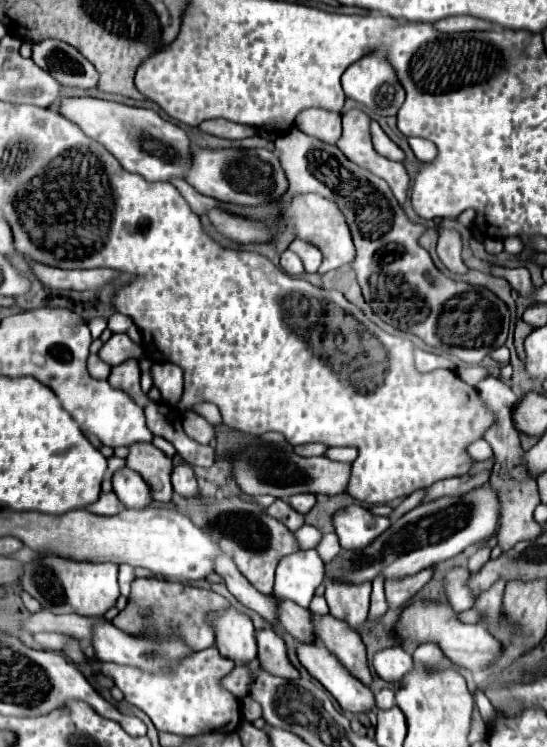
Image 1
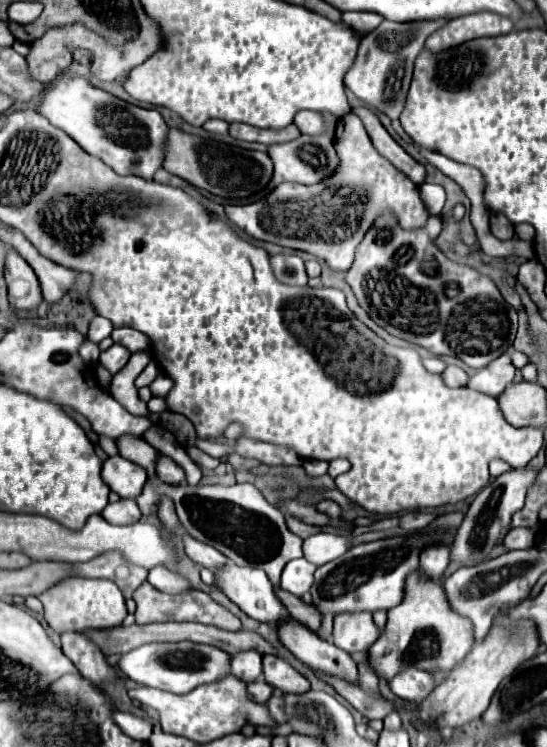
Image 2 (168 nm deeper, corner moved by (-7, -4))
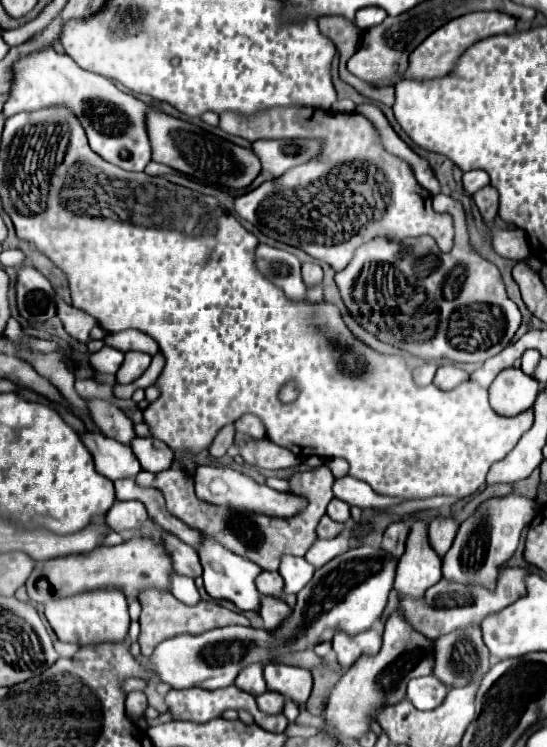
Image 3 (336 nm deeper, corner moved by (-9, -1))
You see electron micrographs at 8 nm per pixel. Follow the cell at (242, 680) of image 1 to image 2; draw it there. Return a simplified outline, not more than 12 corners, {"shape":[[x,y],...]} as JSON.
{"shape":[[263,679],[249,683],[247,693],[255,703],[267,703],[273,687]]}

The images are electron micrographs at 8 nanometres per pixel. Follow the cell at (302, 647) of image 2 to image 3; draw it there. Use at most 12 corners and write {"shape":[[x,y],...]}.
{"shape":[[263,596],[259,614],[265,630],[277,630],[291,608],[281,598]]}

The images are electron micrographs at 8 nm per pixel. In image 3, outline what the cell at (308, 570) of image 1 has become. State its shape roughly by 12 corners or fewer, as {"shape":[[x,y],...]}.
{"shape":[[287,556],[279,566],[285,594],[297,594],[313,576],[305,558]]}

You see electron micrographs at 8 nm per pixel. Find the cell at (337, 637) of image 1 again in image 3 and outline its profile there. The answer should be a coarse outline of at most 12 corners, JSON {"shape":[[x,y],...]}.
{"shape":[[277,572],[259,576],[263,596],[285,598],[283,578]]}

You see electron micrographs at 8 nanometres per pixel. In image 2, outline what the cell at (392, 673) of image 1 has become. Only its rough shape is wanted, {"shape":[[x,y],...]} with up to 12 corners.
{"shape":[[405,667],[389,681],[397,697],[419,703],[435,689],[435,679]]}

